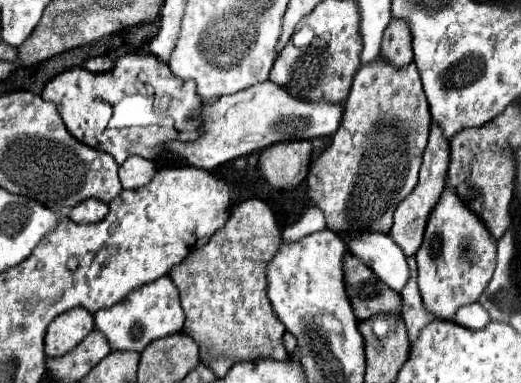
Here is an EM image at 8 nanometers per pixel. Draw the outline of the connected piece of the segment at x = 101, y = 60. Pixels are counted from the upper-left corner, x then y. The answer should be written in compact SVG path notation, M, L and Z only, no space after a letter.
M102 55L102 57L92 57L92 59L88 59L88 61L84 63L84 67L86 67L88 71L92 71L92 73L110 71L112 65L114 65L114 61L112 61L110 57L106 57L106 55Z

